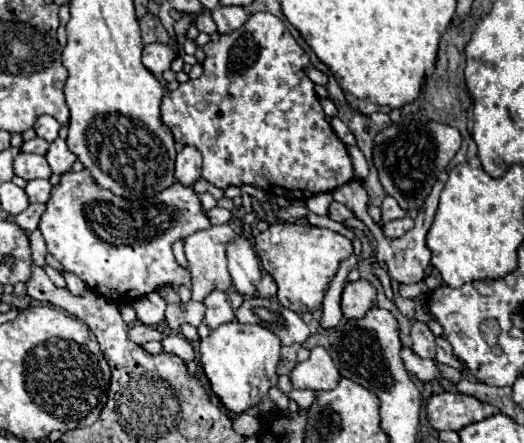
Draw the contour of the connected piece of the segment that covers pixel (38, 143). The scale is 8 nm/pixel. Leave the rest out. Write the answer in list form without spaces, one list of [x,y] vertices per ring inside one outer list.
[[[34,137],[32,141],[24,141],[20,149],[22,149],[22,151],[26,151],[26,153],[46,155],[46,153],[48,153],[48,147],[50,147],[50,143],[48,143],[46,139],[42,139],[42,137]]]

